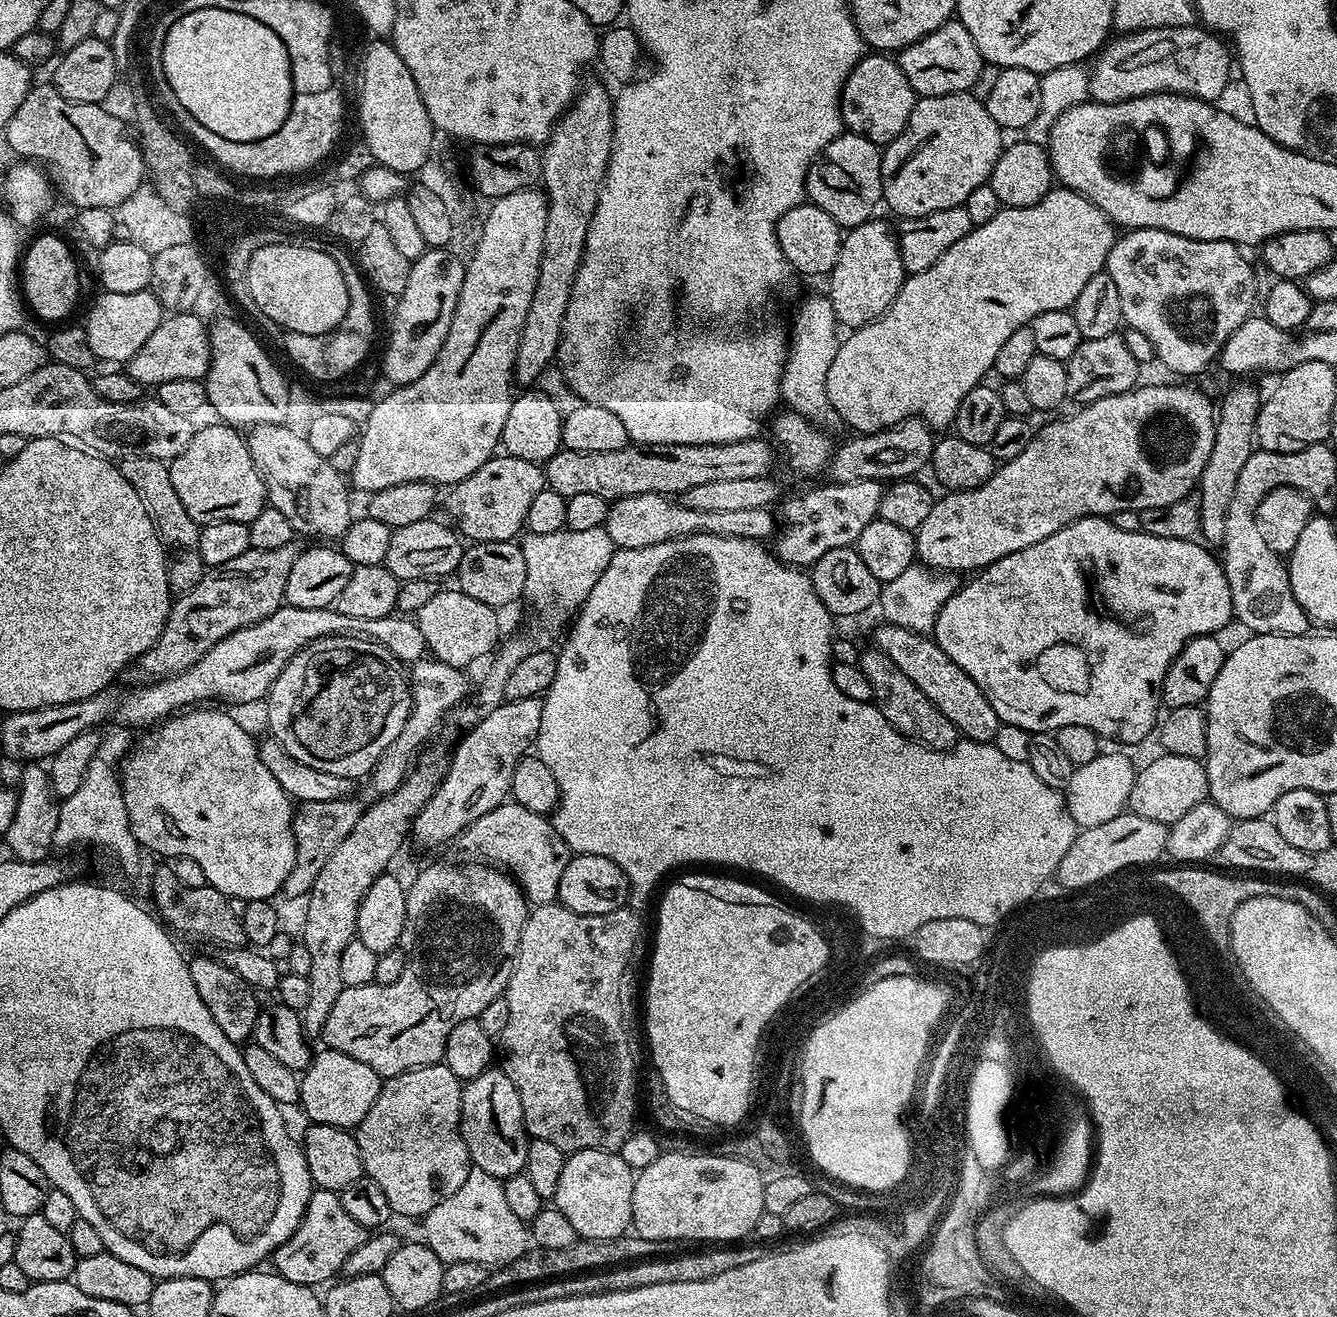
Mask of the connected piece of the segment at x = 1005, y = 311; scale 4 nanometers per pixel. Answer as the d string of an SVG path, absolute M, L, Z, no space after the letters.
M1063 186L1053 187L1052 191L1042 198L1042 202L1034 206L1001 207L990 222L973 227L972 232L966 234L966 238L962 238L962 242L954 242L954 246L950 246L950 250L946 250L946 254L942 254L942 258L938 258L938 262L934 262L930 270L911 273L898 290L894 302L878 319L863 324L860 328L851 329L847 333L848 337L845 335L841 339L840 349L834 354L834 362L830 362L830 372L826 374L826 394L830 398L830 406L836 411L837 417L841 421L845 420L853 428L851 431L856 434L881 432L903 420L909 420L912 416L920 417L933 430L951 429L958 414L958 406L962 406L962 398L966 398L966 394L970 394L970 390L974 390L977 384L987 377L984 376L987 372L991 373L995 369L998 350L1002 350L1002 342L1006 342L1006 338L1010 338L1014 330L1029 327L1032 320L1038 318L1038 314L1046 314L1046 310L1071 309L1078 294L1082 294L1086 282L1090 282L1094 274L1105 271L1108 255L1117 235L1117 225L1113 224L1112 219L1106 214L1102 214L1102 210L1094 206L1094 202Z

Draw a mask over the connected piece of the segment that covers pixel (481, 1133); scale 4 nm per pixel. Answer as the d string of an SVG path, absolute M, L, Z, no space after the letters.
M493 1066L467 1081L460 1093L460 1133L466 1142L468 1159L486 1174L494 1174L501 1182L521 1175L526 1166L526 1150L530 1139L524 1129L522 1102L514 1082L499 1067Z

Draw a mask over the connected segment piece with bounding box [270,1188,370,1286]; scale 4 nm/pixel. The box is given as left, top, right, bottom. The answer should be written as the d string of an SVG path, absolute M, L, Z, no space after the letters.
M316 1188L298 1230L286 1243L276 1248L270 1257L270 1264L277 1276L290 1282L320 1286L323 1280L331 1281L343 1269L346 1258L350 1258L350 1254L354 1254L354 1250L358 1250L369 1235L369 1229L358 1226L358 1222L346 1214L337 1193Z

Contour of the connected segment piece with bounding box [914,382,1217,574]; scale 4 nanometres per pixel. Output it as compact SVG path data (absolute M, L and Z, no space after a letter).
M1176 382L1180 384L1148 384L1143 386L1137 386L1131 388L1129 392L1123 392L1122 394L1114 394L1110 398L1102 398L1101 400L1095 400L1092 404L1085 404L1073 416L1068 416L1065 420L1052 420L1049 424L1044 424L1041 428L1035 429L1030 446L1026 446L1026 450L1022 450L1022 454L1018 454L1018 458L1013 460L1005 460L997 467L996 471L993 472L992 477L987 480L982 486L978 486L974 490L962 490L961 492L948 492L944 494L944 497L937 499L933 503L930 515L926 518L926 522L922 522L922 526L917 528L914 535L916 538L916 555L919 563L937 570L943 570L949 574L957 574L956 572L968 572L967 574L975 574L983 569L989 568L994 562L998 562L998 558L1006 558L1006 554L1014 554L1014 550L1026 550L1026 546L1034 546L1034 542L1042 542L1042 538L1050 538L1050 534L1054 534L1058 530L1065 528L1070 522L1080 520L1084 516L1102 516L1105 518L1111 518L1115 512L1121 512L1122 510L1130 510L1131 512L1144 512L1147 508L1161 508L1162 506L1170 506L1174 502L1184 499L1185 496L1189 495L1199 485L1200 475L1202 470L1206 470L1206 462L1210 462L1210 450L1214 450L1214 434L1216 433L1216 417L1217 413L1214 411L1214 404L1207 400L1202 393L1196 388L1187 388L1187 383Z

